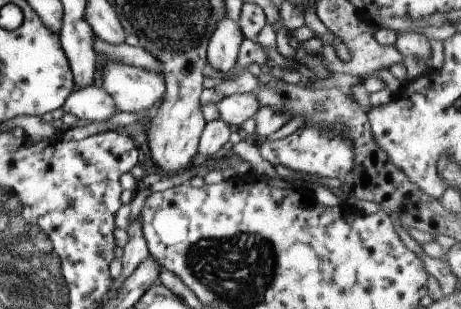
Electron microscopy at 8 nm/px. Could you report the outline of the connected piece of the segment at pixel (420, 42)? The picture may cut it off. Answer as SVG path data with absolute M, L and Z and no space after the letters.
M414 30L401 32L397 35L397 41L394 46L404 57L408 79L417 78L429 68L426 63L430 59L430 40L421 32Z

